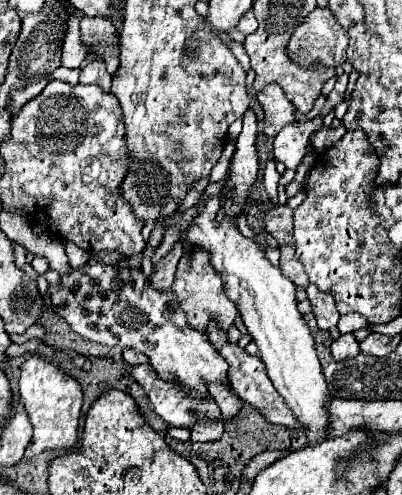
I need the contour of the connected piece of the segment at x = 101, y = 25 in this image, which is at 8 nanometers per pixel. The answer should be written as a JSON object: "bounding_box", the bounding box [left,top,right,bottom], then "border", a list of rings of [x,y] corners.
{"bounding_box":[80,16,120,74],"border":[[[84,16],[80,28],[82,28],[82,42],[88,44],[92,52],[96,52],[106,62],[106,70],[114,74],[120,64],[120,34],[118,30],[114,30],[112,20],[102,16],[96,18]]]}

